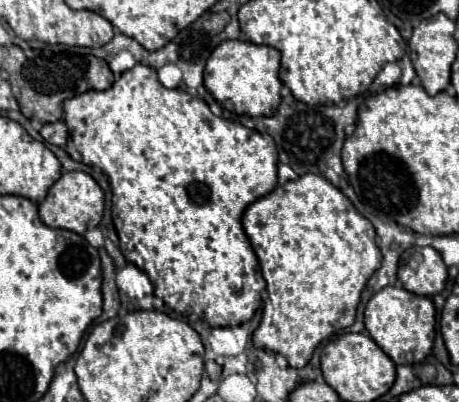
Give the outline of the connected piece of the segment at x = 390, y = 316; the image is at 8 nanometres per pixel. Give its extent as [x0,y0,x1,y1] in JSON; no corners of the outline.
[364,285,436,365]

